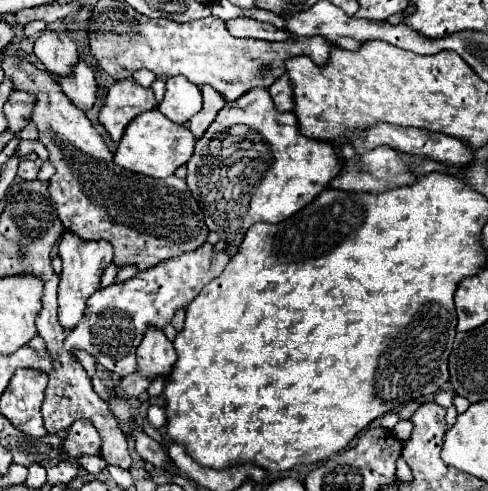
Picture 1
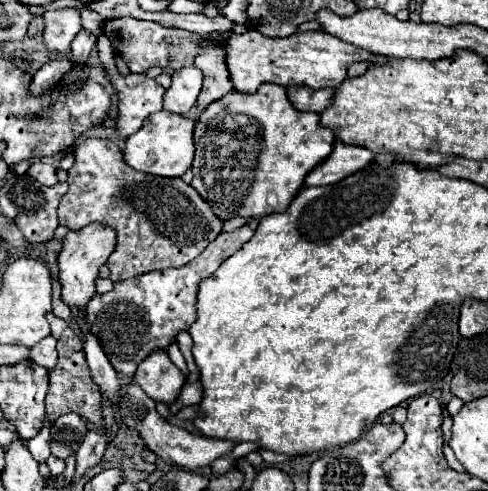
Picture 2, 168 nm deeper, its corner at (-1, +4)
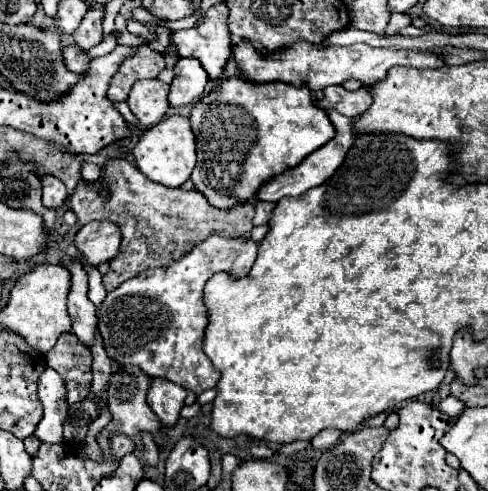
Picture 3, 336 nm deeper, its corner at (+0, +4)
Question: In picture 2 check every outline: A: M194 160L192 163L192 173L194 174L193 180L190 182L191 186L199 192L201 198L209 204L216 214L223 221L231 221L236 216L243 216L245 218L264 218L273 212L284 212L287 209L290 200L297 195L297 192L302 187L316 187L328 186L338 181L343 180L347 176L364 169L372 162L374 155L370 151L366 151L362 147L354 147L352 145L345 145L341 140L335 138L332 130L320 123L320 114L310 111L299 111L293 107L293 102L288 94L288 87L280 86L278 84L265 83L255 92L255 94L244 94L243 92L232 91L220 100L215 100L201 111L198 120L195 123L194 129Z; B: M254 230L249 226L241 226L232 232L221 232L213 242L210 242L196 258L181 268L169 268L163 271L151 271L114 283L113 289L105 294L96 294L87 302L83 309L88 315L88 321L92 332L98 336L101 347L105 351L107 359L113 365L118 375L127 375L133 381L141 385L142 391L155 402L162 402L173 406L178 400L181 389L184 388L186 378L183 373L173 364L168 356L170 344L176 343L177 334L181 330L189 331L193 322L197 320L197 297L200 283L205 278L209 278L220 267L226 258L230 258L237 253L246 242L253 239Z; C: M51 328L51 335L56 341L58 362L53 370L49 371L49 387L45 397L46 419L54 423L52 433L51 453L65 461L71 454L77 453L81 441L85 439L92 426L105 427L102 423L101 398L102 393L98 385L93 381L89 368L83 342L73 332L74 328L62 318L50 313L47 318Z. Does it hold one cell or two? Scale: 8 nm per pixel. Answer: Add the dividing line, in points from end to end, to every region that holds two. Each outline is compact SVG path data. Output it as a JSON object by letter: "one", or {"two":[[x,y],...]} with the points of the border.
{"A":{"two":[[336,139],[326,158],[305,177],[303,181],[304,186]]},"B":{"two":[[167,351],[153,351],[136,368],[131,377]]},"C":{"two":[[55,423],[64,413],[73,411],[85,417],[91,426]]}}

